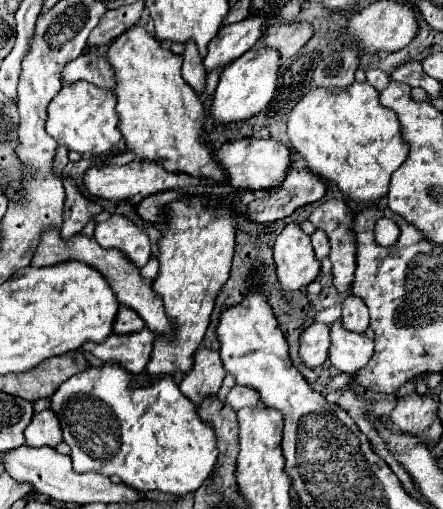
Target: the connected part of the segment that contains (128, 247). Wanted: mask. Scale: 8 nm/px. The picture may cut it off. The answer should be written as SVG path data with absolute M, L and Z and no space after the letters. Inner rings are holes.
M115 214L107 222L99 222L95 226L95 240L101 248L121 250L137 268L143 268L151 258L151 242L147 234L125 216Z

